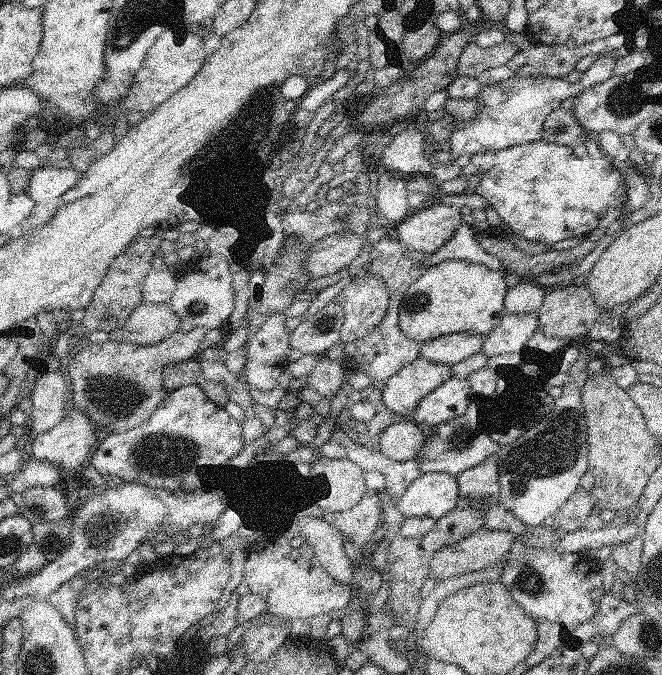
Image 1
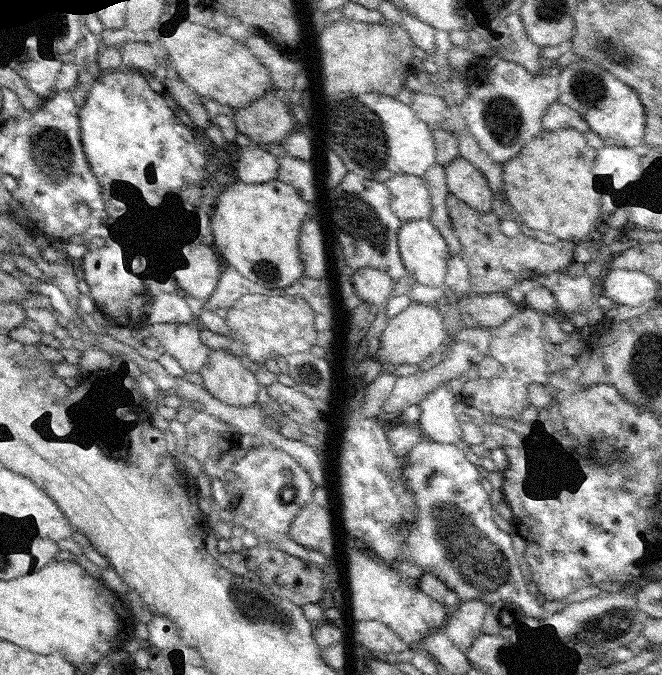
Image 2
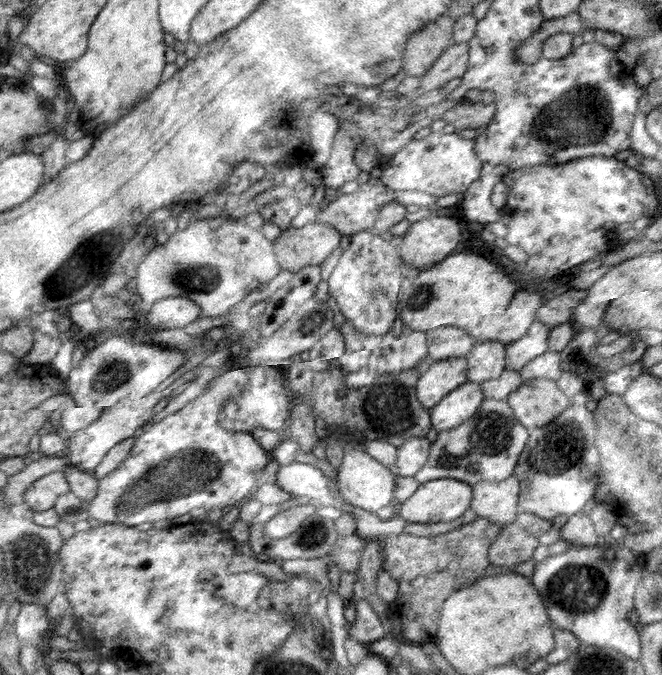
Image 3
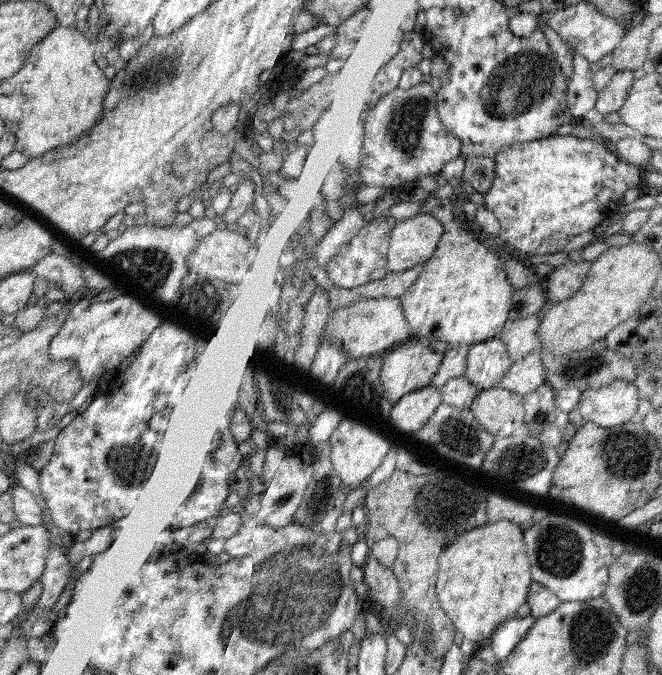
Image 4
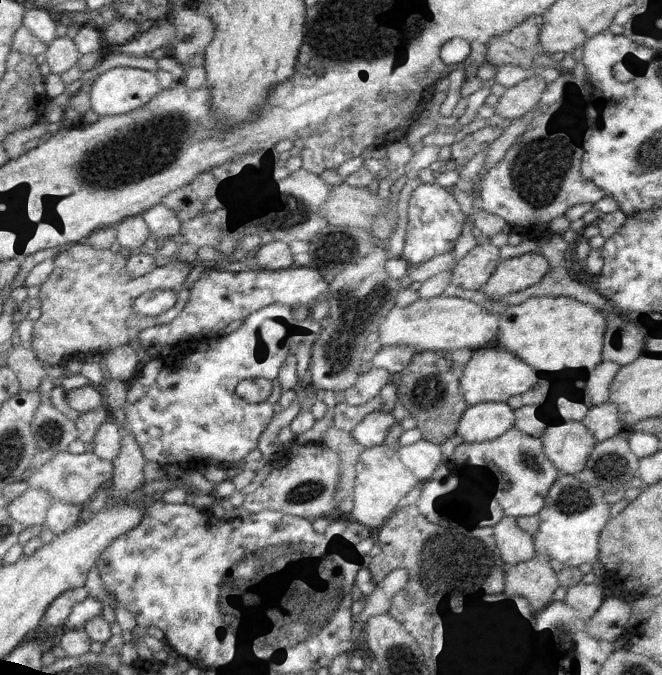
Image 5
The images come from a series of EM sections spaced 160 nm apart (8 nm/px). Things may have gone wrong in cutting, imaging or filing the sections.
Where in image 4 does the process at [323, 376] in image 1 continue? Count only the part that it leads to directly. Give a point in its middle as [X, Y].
[318, 312]

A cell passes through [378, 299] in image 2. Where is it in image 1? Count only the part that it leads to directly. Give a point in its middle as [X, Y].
[401, 441]

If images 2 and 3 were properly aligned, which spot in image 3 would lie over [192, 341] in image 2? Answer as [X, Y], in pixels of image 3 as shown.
[363, 216]

